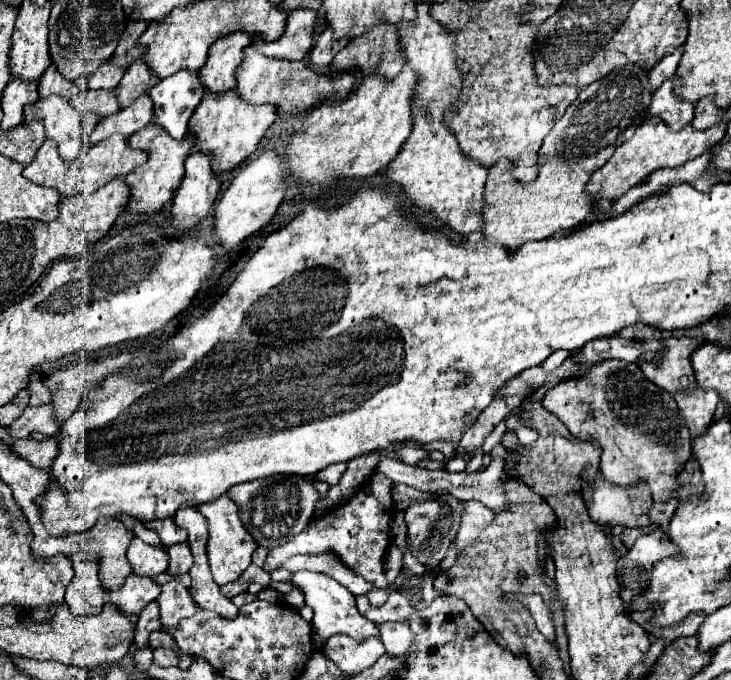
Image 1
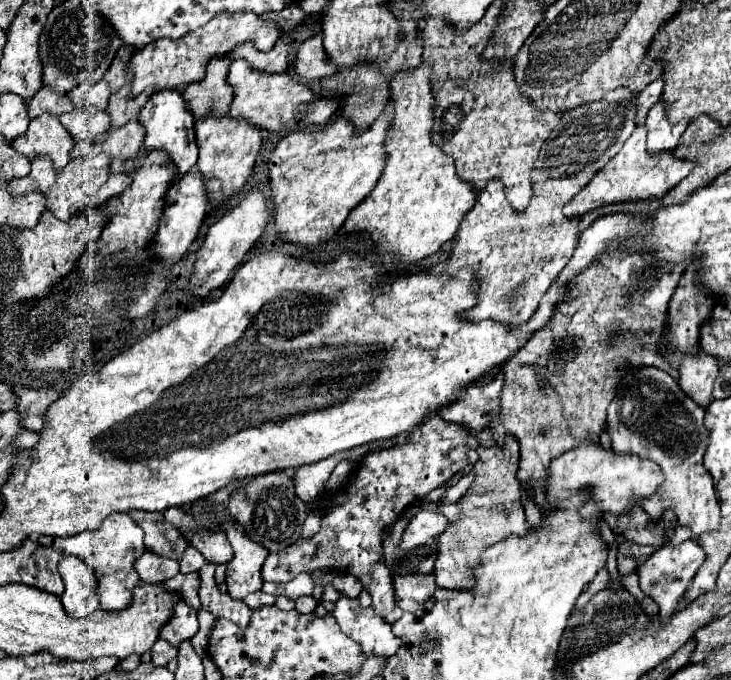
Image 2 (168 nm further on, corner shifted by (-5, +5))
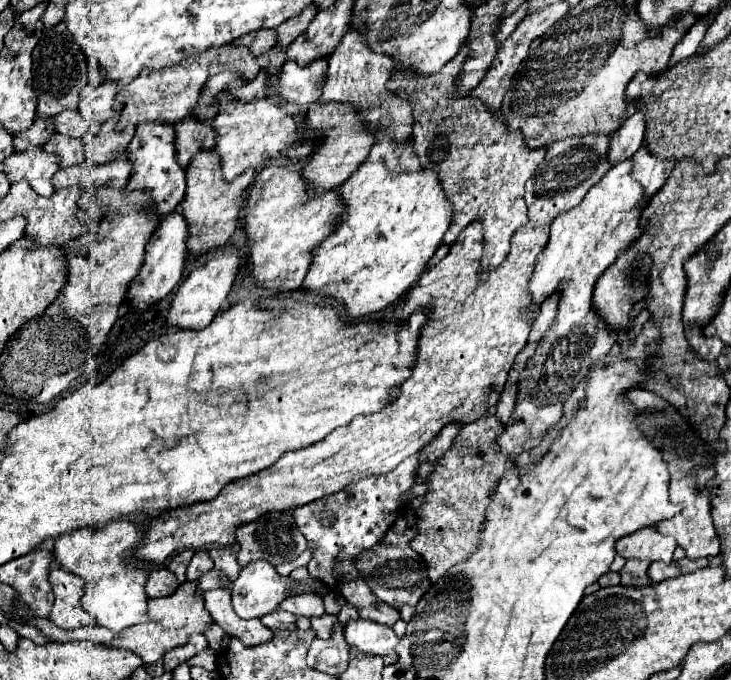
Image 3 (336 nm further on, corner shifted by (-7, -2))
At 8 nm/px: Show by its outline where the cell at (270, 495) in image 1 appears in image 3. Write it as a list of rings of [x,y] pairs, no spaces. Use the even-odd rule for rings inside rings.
[[[273,512],[271,516],[261,516],[261,520],[249,522],[237,530],[237,542],[241,546],[239,550],[239,566],[245,568],[251,562],[265,560],[271,566],[279,566],[285,562],[293,562],[305,548],[305,538],[301,532],[297,532],[297,526],[293,524],[291,512]]]

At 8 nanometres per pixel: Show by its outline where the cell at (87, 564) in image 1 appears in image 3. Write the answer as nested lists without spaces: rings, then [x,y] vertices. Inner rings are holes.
[[[59,568],[59,570],[51,570],[49,582],[53,584],[53,594],[55,594],[49,620],[55,626],[63,630],[75,630],[81,626],[95,624],[93,616],[89,616],[89,612],[81,608],[81,592],[83,592],[85,580]]]

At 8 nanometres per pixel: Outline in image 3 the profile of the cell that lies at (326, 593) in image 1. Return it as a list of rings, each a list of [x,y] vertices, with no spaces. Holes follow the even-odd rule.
[[[349,620],[345,628],[345,640],[367,654],[377,654],[385,660],[385,664],[397,662],[395,646],[399,638],[389,626],[377,624],[373,620]]]

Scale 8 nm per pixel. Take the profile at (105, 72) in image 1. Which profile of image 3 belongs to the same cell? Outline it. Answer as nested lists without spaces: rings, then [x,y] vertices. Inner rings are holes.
[[[77,110],[61,112],[61,116],[53,118],[53,130],[57,134],[81,138],[81,136],[85,136],[85,132],[89,132],[89,128],[91,128],[91,124],[85,124],[85,120],[81,120],[81,116],[77,116]]]

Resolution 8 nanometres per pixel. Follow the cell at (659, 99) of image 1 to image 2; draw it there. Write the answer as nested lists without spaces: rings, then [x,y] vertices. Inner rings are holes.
[[[657,101],[651,111],[647,113],[647,147],[651,151],[665,151],[665,149],[675,149],[675,145],[679,143],[679,137],[683,135],[683,131],[687,129],[689,121],[679,121],[679,123],[669,123],[667,113],[665,113],[665,105],[663,101]]]

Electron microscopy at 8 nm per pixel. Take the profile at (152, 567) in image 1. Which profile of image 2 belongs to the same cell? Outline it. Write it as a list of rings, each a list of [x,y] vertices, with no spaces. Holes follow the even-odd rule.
[[[143,551],[143,555],[135,561],[135,569],[145,583],[159,583],[175,577],[179,573],[179,563],[167,557],[161,557],[153,551]]]

